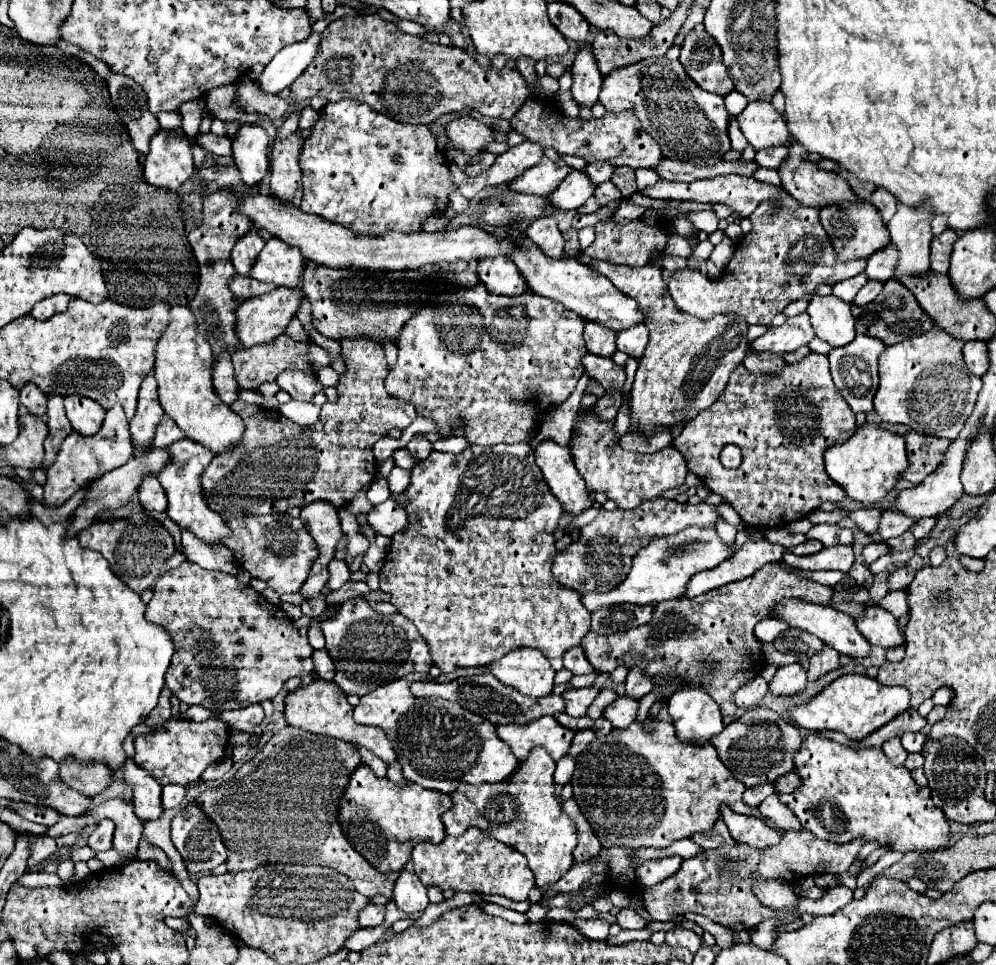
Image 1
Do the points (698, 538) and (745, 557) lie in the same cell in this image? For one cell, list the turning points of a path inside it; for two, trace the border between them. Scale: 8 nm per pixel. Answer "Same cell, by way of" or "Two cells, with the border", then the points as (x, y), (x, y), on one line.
Two cells, with the border (683, 597), (691, 577), (694, 577), (698, 572), (716, 568), (718, 564), (729, 560), (735, 554)

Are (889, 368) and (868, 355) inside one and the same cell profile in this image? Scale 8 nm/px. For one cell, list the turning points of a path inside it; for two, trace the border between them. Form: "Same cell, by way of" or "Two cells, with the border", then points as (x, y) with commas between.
Two cells, with the border (875, 410), (873, 401), (879, 386), (879, 357), (882, 355), (882, 352), (884, 352), (884, 350), (887, 347)

